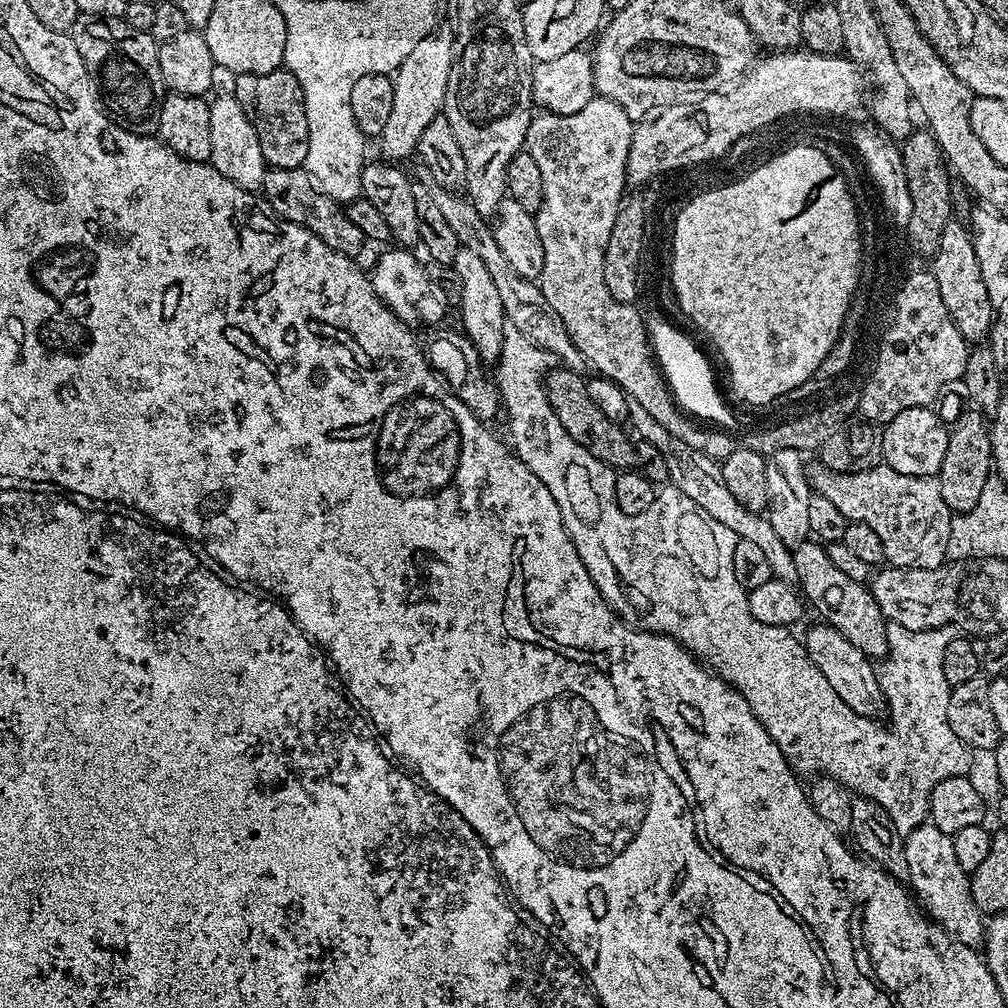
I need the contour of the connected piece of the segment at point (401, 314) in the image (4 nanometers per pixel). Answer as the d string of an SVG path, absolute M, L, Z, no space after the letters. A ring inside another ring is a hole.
M392 246L389 252L384 252L376 260L376 265L370 268L370 279L374 294L398 317L403 324L413 330L420 328L435 329L444 316L446 301L436 287L430 282L422 260L416 257L415 251L403 246Z

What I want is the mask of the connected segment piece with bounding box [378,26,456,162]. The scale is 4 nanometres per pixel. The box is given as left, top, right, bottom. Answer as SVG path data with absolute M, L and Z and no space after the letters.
M437 27L435 32L426 34L410 54L406 62L397 68L392 85L394 86L394 107L386 121L386 130L378 137L378 144L384 151L383 159L388 162L404 162L415 153L426 126L441 115L446 98L446 82L450 82L450 70L456 61L456 37L451 27Z

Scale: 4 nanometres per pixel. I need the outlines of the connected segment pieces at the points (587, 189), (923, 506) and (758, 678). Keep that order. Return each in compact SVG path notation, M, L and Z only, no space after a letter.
M593 98L586 102L585 108L578 110L578 114L559 116L553 112L541 111L533 115L524 143L542 174L541 206L535 214L538 235L542 238L542 270L538 283L546 302L550 302L554 314L562 318L574 346L578 346L585 361L589 365L593 364L599 375L613 380L629 400L640 403L657 422L662 422L662 427L670 430L674 438L692 448L703 449L704 432L692 425L695 423L676 403L653 355L642 312L632 304L618 302L612 297L610 290L606 290L606 242L610 242L610 230L614 230L614 218L618 218L619 214L619 200L624 196L626 158L633 127L634 122L626 114L626 110L622 110L613 100L603 98Z
M819 462L807 469L811 487L830 498L849 522L866 522L882 538L885 561L893 568L937 568L945 563L954 513L942 498L936 476L898 474L881 462L861 472L835 472Z
M508 326L504 329L504 341L502 342L502 350L500 351L500 359L495 361L496 376L494 372L494 384L497 389L508 388L512 384L512 371L520 372L524 368L524 404L508 404L512 400L512 396L508 392L500 392L498 396L499 403L503 405L502 412L508 415L508 432L512 435L510 439L511 447L514 449L516 456L520 461L540 479L546 486L546 490L550 490L550 494L554 498L554 502L558 502L560 513L564 519L566 530L570 534L570 538L574 542L574 550L578 550L578 558L582 558L582 566L586 566L586 570L590 574L590 578L594 582L596 589L602 594L602 598L611 606L613 612L629 626L635 626L645 632L662 632L665 636L673 636L680 647L692 653L695 659L699 660L701 665L707 666L715 675L719 676L726 684L731 684L736 691L744 696L744 701L748 704L750 710L756 716L758 722L762 724L766 730L766 734L770 734L770 738L778 746L778 750L782 750L782 754L786 758L786 762L792 767L797 777L807 778L815 777L817 774L827 774L834 777L838 782L842 782L853 793L870 798L874 802L878 802L878 806L882 806L882 810L886 810L886 814L890 814L890 818L894 822L894 826L901 834L907 834L915 830L919 824L928 820L928 807L930 806L930 794L934 790L934 786L938 786L938 782L942 782L942 778L954 778L955 776L968 776L972 760L968 745L962 743L958 738L958 734L954 734L954 730L950 730L950 722L946 722L946 702L948 701L949 686L946 682L946 674L942 674L942 654L946 650L946 646L952 641L954 635L951 627L931 628L925 632L911 632L897 624L888 625L888 655L883 661L884 665L879 665L878 675L880 677L880 691L883 692L886 701L887 715L892 715L892 729L887 732L882 725L876 724L875 719L859 716L854 710L850 710L850 706L846 706L846 702L842 702L842 698L838 698L838 694L834 694L834 690L830 687L830 682L826 682L826 678L822 678L822 670L818 670L818 666L814 666L810 662L808 652L804 649L801 637L795 636L791 627L782 625L767 625L758 622L758 619L751 616L750 606L748 605L748 592L738 584L734 578L734 550L737 541L734 530L722 526L722 522L718 522L715 518L710 518L710 514L706 514L706 510L702 510L698 506L694 506L694 502L690 502L690 498L676 488L664 486L656 493L656 500L642 514L637 516L623 517L622 523L624 528L620 528L616 532L616 548L612 548L612 516L614 517L614 505L612 502L612 482L614 479L613 469L599 461L594 455L590 454L582 445L574 440L562 428L562 424L558 422L558 417L551 409L550 402L547 401L546 390L544 389L545 375L554 368L554 358L544 348L539 348L534 342L530 342L530 338L526 338L526 334L522 334L514 327Z

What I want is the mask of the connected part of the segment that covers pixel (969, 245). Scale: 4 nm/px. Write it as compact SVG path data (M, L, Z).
M949 220L946 230L942 230L942 238L938 238L938 250L930 260L930 270L938 282L942 303L946 310L950 310L950 318L954 318L954 326L958 326L965 340L984 342L989 339L994 323L994 305L990 302L990 294L986 294L986 282L982 282L976 242L972 239L971 231L965 225L963 228L958 220Z

